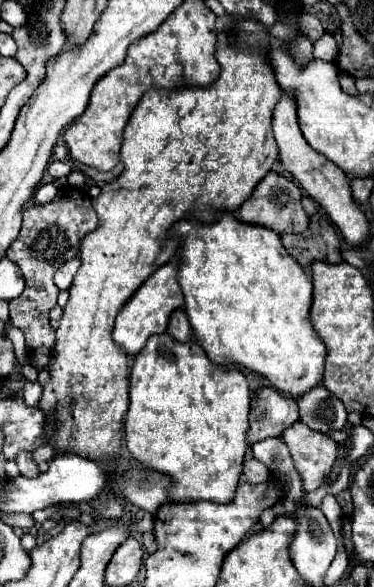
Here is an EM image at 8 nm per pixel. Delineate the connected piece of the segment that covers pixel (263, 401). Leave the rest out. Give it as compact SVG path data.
M259 387L251 399L247 441L253 445L267 437L281 437L297 419L299 411L293 397L279 395L269 387Z

